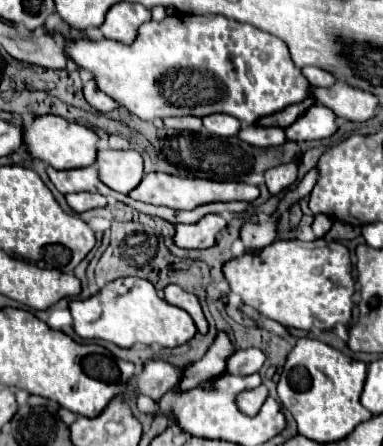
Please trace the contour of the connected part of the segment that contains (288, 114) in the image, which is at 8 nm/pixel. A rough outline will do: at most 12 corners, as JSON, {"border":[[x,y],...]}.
{"border":[[309,96],[297,106],[287,106],[267,118],[261,118],[259,126],[291,126],[299,114],[307,110],[315,100]]}

